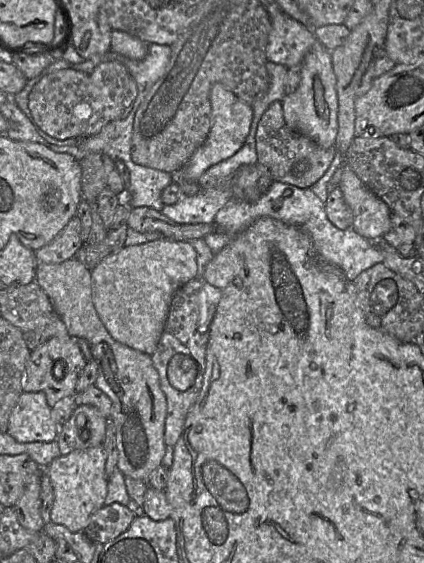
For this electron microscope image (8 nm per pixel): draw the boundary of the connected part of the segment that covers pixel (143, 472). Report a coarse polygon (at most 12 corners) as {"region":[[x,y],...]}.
{"region":[[77,258],[35,282],[87,341],[111,400],[117,467],[146,481],[165,454],[167,402],[150,355],[112,338]]}

